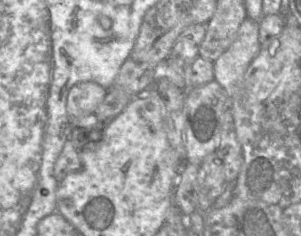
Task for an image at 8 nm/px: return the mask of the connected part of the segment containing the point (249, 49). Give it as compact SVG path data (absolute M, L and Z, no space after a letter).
M246 18L231 46L214 62L214 79L230 98L260 49L259 21Z

